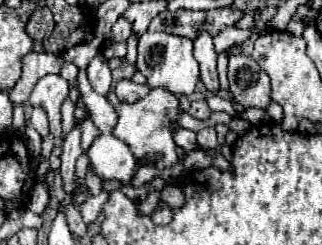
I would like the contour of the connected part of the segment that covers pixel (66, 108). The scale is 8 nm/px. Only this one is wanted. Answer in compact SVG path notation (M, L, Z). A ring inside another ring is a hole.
M67 98L61 106L61 116L62 116L62 134L69 134L69 130L73 128L73 102Z

